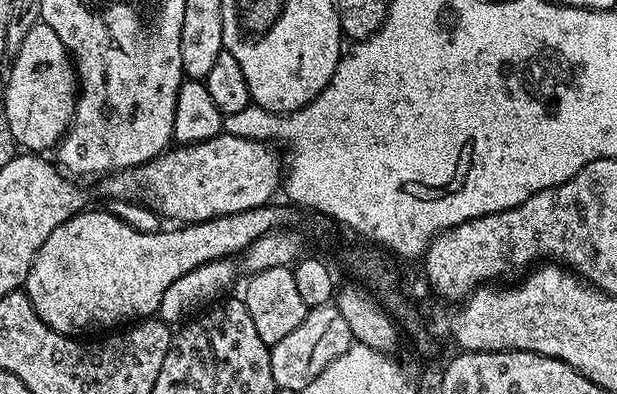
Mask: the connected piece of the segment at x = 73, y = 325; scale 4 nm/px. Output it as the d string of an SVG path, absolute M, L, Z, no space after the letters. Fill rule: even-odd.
M265 206L246 210L238 214L215 216L212 220L203 220L200 224L172 226L172 229L158 232L143 232L125 222L123 215L112 212L77 212L46 242L42 242L42 250L34 258L30 266L30 274L24 280L23 291L27 292L38 318L46 322L54 331L63 336L79 337L81 334L92 334L95 328L116 330L121 326L131 325L145 318L152 318L160 311L162 294L182 278L182 274L190 274L198 266L215 260L226 260L243 253L262 234L283 229L284 212L277 206Z

